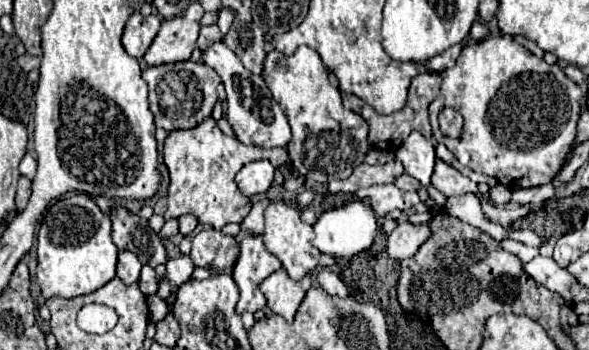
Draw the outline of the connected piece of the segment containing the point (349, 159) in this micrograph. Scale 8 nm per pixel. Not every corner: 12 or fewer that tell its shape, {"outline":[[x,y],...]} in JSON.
{"outline":[[319,53],[265,55],[291,125],[287,151],[317,183],[365,161],[369,127],[345,111]]}

